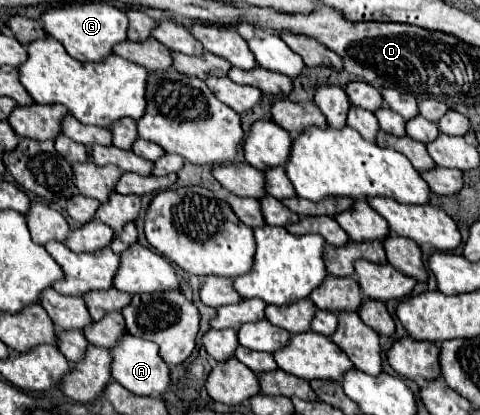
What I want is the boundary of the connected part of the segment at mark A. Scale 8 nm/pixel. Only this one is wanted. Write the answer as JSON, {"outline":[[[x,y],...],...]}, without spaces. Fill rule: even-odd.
{"outline":[[[125,334],[113,348],[111,348],[111,378],[115,382],[119,382],[121,386],[125,386],[129,392],[137,394],[137,396],[157,396],[161,392],[165,392],[165,388],[169,386],[171,378],[169,378],[169,366],[163,362],[163,358],[159,358],[159,350],[153,342],[145,340],[145,338],[135,338],[131,334]]]}

